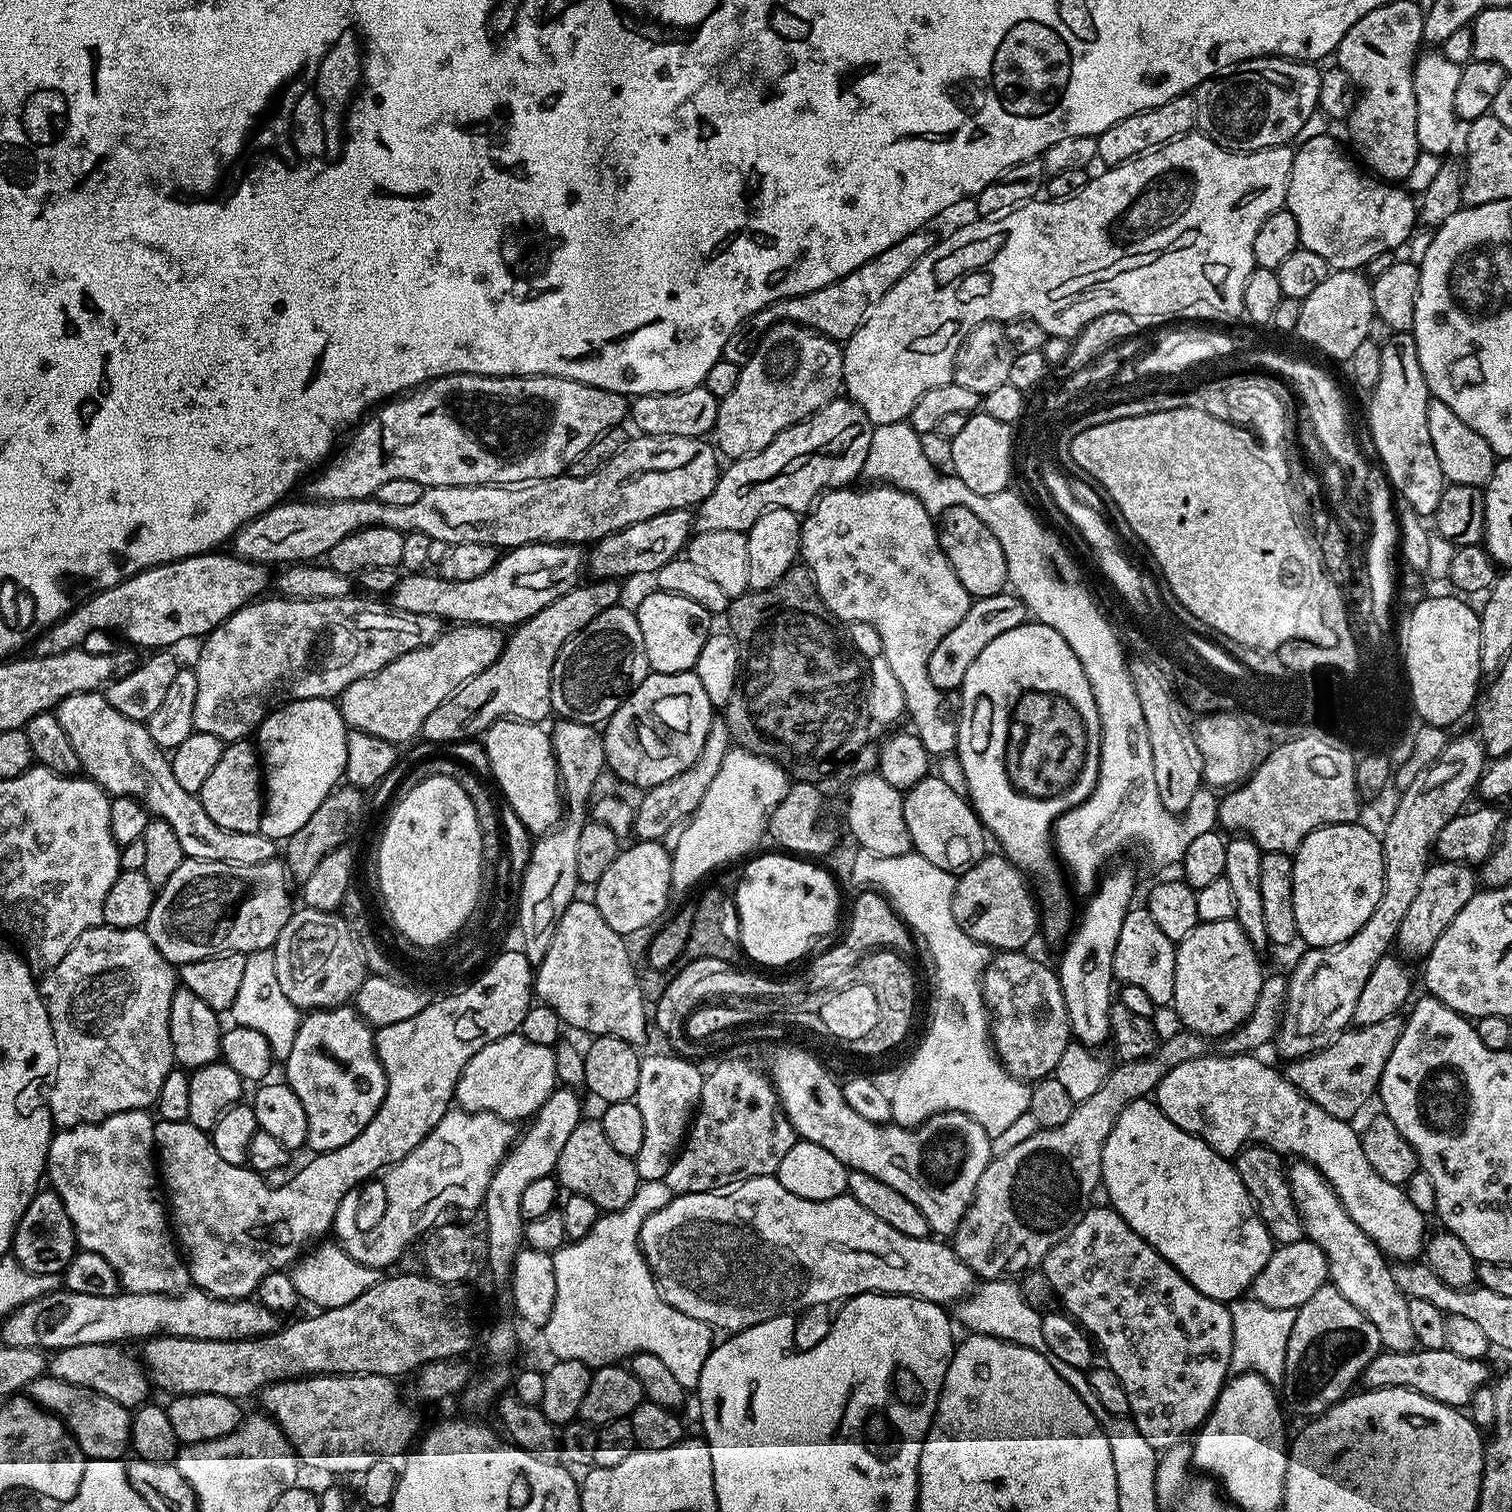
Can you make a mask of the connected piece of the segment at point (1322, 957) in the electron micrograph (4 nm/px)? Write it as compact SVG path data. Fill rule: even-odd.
M1453 735L1442 750L1441 756L1428 768L1422 769L1414 782L1399 793L1394 816L1380 841L1384 855L1384 885L1382 898L1378 898L1378 906L1374 906L1374 914L1366 918L1366 926L1362 926L1362 930L1358 930L1358 934L1351 936L1346 943L1325 948L1308 948L1305 956L1297 962L1296 969L1290 974L1287 973L1288 993L1284 999L1284 1013L1280 1016L1280 1029L1277 1030L1274 1041L1274 1048L1285 1056L1285 1061L1300 1060L1303 1056L1320 1052L1330 1042L1338 1039L1341 1032L1352 1024L1354 1006L1358 1003L1358 994L1362 994L1362 986L1366 986L1366 978L1370 978L1370 970L1378 966L1383 956L1389 955L1390 949L1396 943L1398 926L1402 926L1406 909L1418 895L1418 886L1422 882L1422 874L1426 874L1428 869L1438 834L1446 826L1446 822L1465 811L1464 803L1467 802L1468 795L1471 792L1473 795L1474 789L1479 785L1485 767L1486 753L1479 739L1475 735Z

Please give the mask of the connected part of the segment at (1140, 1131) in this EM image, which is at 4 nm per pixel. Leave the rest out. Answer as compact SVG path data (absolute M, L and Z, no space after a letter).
M1135 1100L1134 1102L1130 1102L1130 1106L1126 1106L1126 1110L1122 1110L1122 1114L1116 1116L1114 1126L1110 1130L1110 1138L1106 1138L1106 1146L1102 1150L1102 1174L1100 1175L1100 1179L1102 1181L1102 1187L1108 1191L1108 1203L1111 1207L1115 1208L1116 1213L1151 1248L1158 1250L1158 1254L1162 1254L1162 1258L1166 1258L1171 1262L1197 1290L1210 1298L1225 1302L1241 1299L1251 1289L1253 1282L1260 1277L1260 1272L1266 1266L1266 1262L1270 1262L1274 1251L1272 1235L1266 1230L1262 1218L1256 1212L1256 1207L1252 1204L1252 1199L1246 1190L1246 1186L1242 1186L1242 1178L1238 1178L1238 1170L1236 1169L1235 1163L1229 1157L1217 1154L1209 1144L1202 1142L1194 1134L1190 1134L1186 1130L1174 1126L1174 1122L1170 1122L1170 1118L1166 1118L1166 1114L1162 1114L1160 1107L1154 1102Z

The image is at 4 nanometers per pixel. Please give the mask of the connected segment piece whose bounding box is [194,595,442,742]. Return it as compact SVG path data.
M346 595L342 598L326 598L325 600L268 599L269 598L260 598L253 603L247 604L245 608L239 608L229 620L223 620L216 629L203 637L202 645L204 644L204 649L201 650L200 657L197 658L196 664L194 663L194 671L198 678L198 698L194 698L195 731L214 734L219 740L225 742L243 740L251 737L256 729L259 728L260 723L264 721L264 717L268 715L270 709L277 702L309 700L310 698L327 700L329 698L339 697L340 693L346 690L346 686L350 686L350 682L358 682L358 678L369 676L378 670L382 670L387 664L394 662L394 658L398 658L402 654L406 654L415 648L421 648L424 644L434 642L442 631L442 622L433 616L397 612L396 609L391 606L385 606L385 608L383 608L382 605L371 604L368 600L352 600L353 597L351 595Z

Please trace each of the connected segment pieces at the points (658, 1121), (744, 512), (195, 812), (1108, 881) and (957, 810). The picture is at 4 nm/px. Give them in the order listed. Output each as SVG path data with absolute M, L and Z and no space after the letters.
M647 1056L640 1062L638 1090L634 1097L638 1110L642 1110L644 1137L634 1158L641 1181L662 1180L670 1170L686 1137L688 1129L700 1107L700 1095L705 1073L699 1072L691 1059L670 1056Z
M837 398L832 400L826 406L822 406L805 420L799 420L794 426L790 426L786 430L782 430L782 434L778 434L778 438L774 438L774 442L770 442L770 446L766 446L766 450L762 450L753 456L743 456L741 460L733 460L727 466L728 469L721 471L716 478L714 490L710 490L710 494L701 504L697 504L694 509L694 528L696 532L705 532L706 530L738 530L747 534L754 526L754 522L763 512L767 512L770 508L785 508L797 514L804 514L815 505L818 497L834 488L843 488L853 483L855 476L859 477L864 470L866 462L866 454L870 451L870 438L874 425L870 422L870 418L866 418L866 414L862 410L862 406L858 406L847 398Z
M103 691L70 694L54 711L58 722L62 722L62 730L66 730L66 738L70 738L70 746L74 746L83 775L103 788L109 797L133 796L155 819L167 822L187 859L254 866L254 862L266 862L277 855L277 841L266 838L260 831L238 834L234 830L222 830L206 814L199 795L178 786L172 761L165 749L150 738L147 723L118 714Z
M1116 868L1107 876L1108 873L1087 897L1088 905L1071 929L1058 963L1073 1039L1091 1048L1102 1047L1100 1045L1106 1044L1111 1037L1109 1024L1114 1003L1114 946L1118 946L1118 933L1122 931L1122 922L1133 903L1132 895L1136 892L1136 876L1130 869Z
M929 774L904 793L904 813L914 851L934 862L934 866L959 874L970 870L986 855L986 829L976 817L976 811L965 797L950 790L939 774Z

